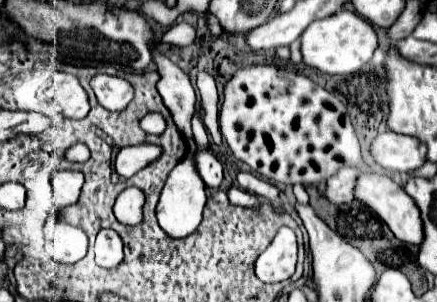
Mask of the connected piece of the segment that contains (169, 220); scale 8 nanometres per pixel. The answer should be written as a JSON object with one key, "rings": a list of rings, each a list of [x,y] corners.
{"rings":[[[187,154],[185,158],[178,162],[178,166],[170,172],[170,176],[166,180],[166,186],[160,194],[160,202],[156,206],[158,224],[172,238],[186,238],[188,234],[192,234],[198,228],[198,224],[202,220],[204,204],[206,204],[206,184],[202,182],[202,178],[196,170],[194,155]]]}

